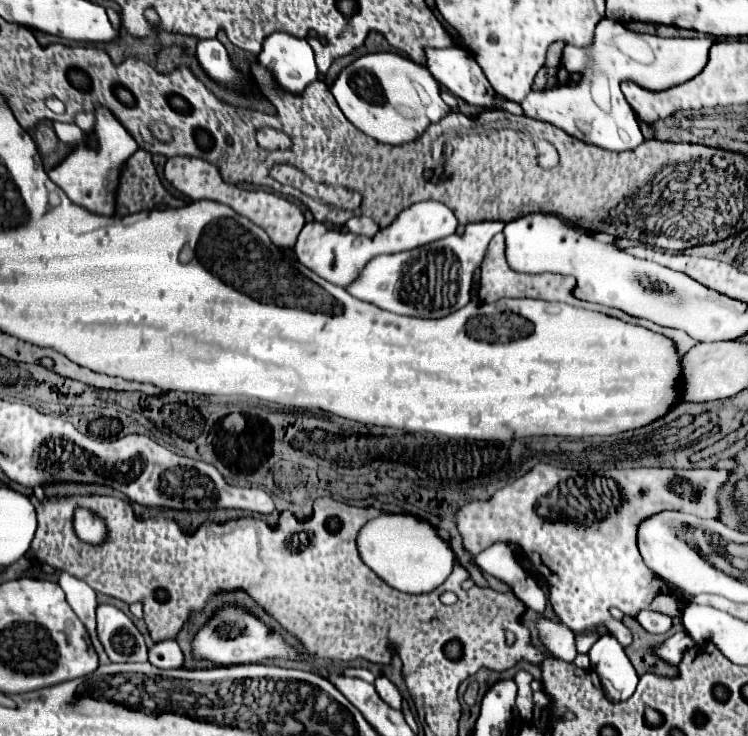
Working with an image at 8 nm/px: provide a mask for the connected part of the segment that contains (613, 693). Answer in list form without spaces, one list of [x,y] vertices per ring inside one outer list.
[[[609,634],[597,638],[597,642],[589,650],[591,666],[601,678],[605,694],[613,702],[627,700],[639,682],[639,676],[629,662],[623,646]]]

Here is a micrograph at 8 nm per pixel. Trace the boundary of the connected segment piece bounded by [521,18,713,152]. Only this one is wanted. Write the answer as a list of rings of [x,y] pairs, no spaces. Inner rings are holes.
[[[605,18],[595,28],[591,46],[565,46],[563,50],[561,66],[571,74],[579,74],[579,80],[567,86],[531,92],[521,104],[523,114],[551,124],[583,144],[615,152],[633,150],[643,142],[643,134],[635,112],[627,106],[627,100],[619,90],[619,82],[633,80],[639,82],[639,86],[647,86],[647,90],[665,90],[667,86],[687,82],[687,78],[699,74],[707,64],[707,50],[711,44],[711,38],[661,38],[637,34],[623,24]]]

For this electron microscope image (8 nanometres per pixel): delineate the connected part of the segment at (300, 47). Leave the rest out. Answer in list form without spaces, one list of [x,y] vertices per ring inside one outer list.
[[[273,32],[263,40],[259,62],[267,66],[287,92],[293,94],[299,94],[319,76],[311,46],[287,32]]]

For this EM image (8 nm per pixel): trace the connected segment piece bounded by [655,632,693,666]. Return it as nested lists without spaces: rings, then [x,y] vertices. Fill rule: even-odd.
[[[679,632],[679,634],[673,634],[671,638],[667,638],[663,644],[659,644],[659,646],[655,648],[655,654],[657,654],[659,658],[663,658],[665,662],[677,666],[679,660],[681,660],[681,656],[683,656],[683,652],[685,652],[687,648],[691,648],[691,646],[693,646],[691,638],[689,638],[685,632]]]

